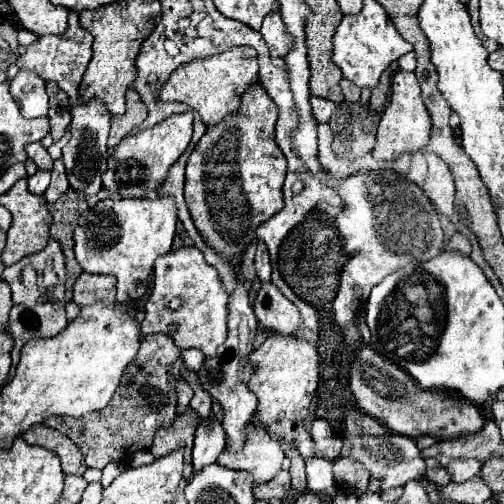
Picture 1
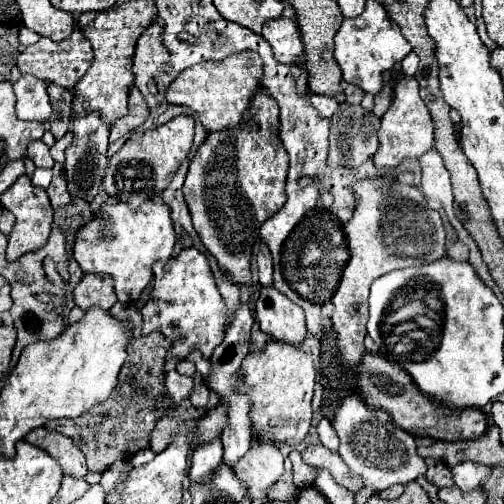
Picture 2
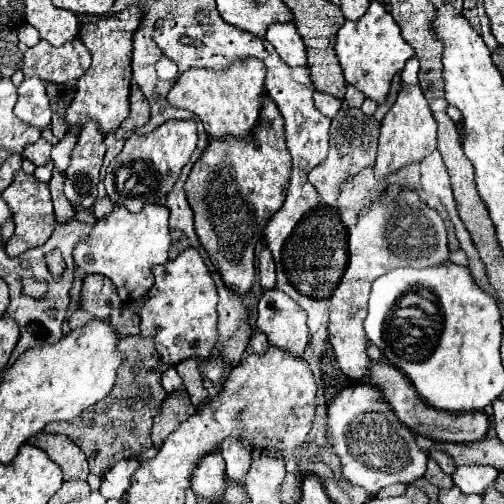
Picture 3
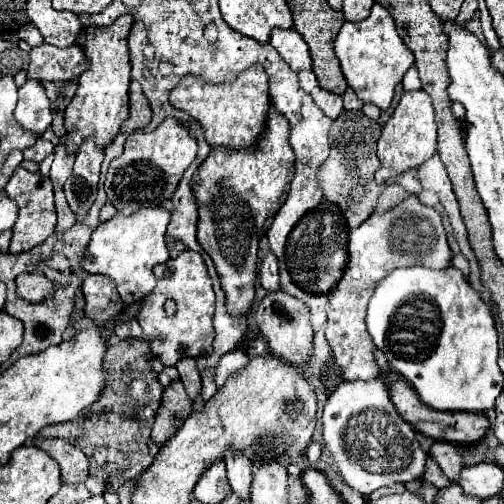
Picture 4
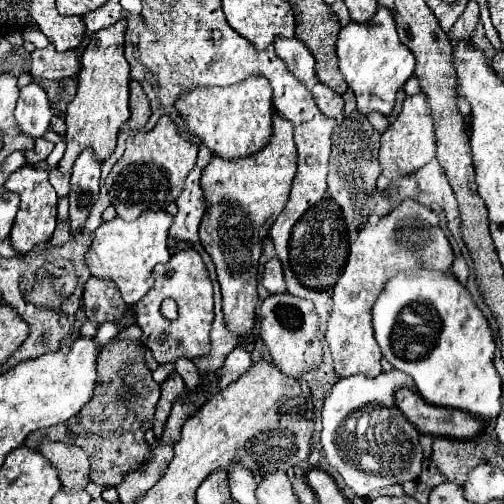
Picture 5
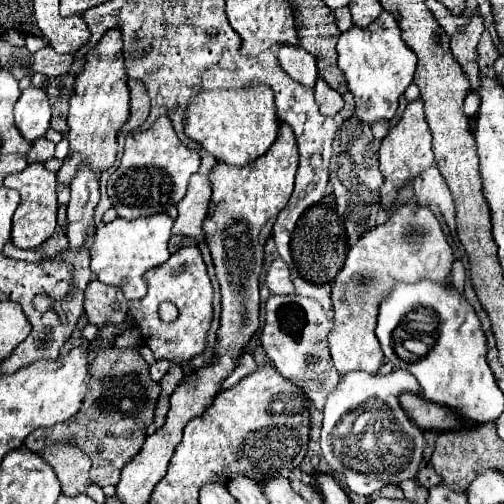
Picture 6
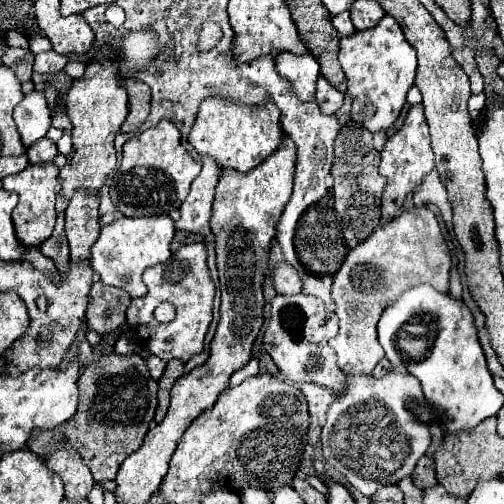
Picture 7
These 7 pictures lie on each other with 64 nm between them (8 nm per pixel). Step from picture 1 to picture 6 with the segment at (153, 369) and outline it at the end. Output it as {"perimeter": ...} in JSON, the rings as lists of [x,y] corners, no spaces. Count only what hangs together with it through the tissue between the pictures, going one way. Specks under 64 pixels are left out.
{"perimeter":[[[104,348],[90,362],[88,392],[76,416],[52,428],[34,430],[24,444],[38,454],[50,444],[74,444],[92,460],[92,482],[96,486],[116,486],[122,466],[140,452],[146,440],[146,428],[154,420],[158,394],[160,386],[150,378],[148,364],[136,348]]]}

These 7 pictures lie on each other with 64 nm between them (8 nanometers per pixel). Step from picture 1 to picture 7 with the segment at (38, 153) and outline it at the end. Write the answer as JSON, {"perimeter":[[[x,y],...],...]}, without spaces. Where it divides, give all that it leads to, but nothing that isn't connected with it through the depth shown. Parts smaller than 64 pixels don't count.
{"perimeter":[[[42,138],[38,140],[32,148],[28,148],[26,156],[30,160],[30,164],[48,164],[54,160],[54,156],[58,154],[56,144],[50,138]]]}

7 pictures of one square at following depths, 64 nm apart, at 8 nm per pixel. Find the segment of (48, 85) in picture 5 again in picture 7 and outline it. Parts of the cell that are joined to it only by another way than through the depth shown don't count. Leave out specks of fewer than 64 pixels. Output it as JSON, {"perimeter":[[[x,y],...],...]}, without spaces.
{"perimeter":[[[62,70],[56,74],[34,74],[32,82],[36,90],[44,92],[52,116],[52,126],[60,130],[70,130],[70,120],[66,116],[66,94],[72,86],[72,78]]]}

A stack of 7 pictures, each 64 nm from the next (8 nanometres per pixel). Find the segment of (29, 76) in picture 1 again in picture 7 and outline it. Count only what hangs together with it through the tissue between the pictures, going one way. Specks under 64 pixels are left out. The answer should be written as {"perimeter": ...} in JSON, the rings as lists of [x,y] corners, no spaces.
{"perimeter":[[[30,92],[24,100],[14,108],[14,120],[18,126],[18,134],[22,144],[30,148],[34,142],[46,136],[50,128],[50,110],[42,92]]]}

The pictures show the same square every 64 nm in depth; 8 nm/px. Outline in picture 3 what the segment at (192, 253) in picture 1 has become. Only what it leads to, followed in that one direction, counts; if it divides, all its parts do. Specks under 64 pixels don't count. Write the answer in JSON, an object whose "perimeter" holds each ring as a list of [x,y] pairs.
{"perimeter":[[[188,248],[180,252],[174,260],[154,268],[156,284],[148,292],[148,300],[140,310],[140,328],[144,336],[156,340],[156,350],[160,360],[176,366],[186,358],[210,358],[216,344],[216,304],[218,294],[214,280],[198,254],[198,250]]]}

